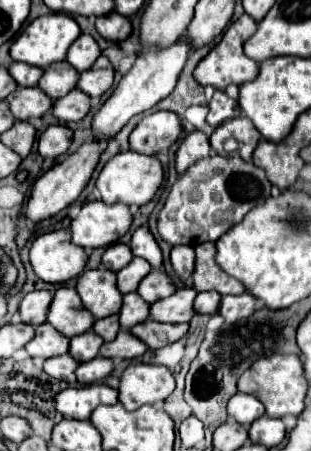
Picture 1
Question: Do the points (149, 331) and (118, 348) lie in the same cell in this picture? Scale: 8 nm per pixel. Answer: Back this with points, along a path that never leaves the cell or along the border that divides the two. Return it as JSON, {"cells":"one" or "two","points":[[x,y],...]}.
{"cells":"two","points":[[130,331],[132,334],[134,334],[134,336],[137,336],[140,340],[143,340],[147,344],[147,347],[149,349]]}

